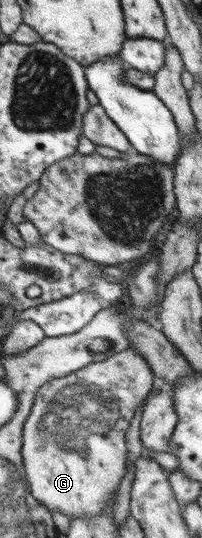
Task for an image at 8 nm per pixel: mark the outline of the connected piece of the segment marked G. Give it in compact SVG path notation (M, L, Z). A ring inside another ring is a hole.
M128 348L38 388L22 430L22 468L29 477L33 497L49 511L59 511L69 518L99 515L121 483L125 483L129 467L133 467L133 459L129 459L129 431L133 431L133 419L141 415L145 399L153 395L153 387L157 387L157 373L143 355Z

